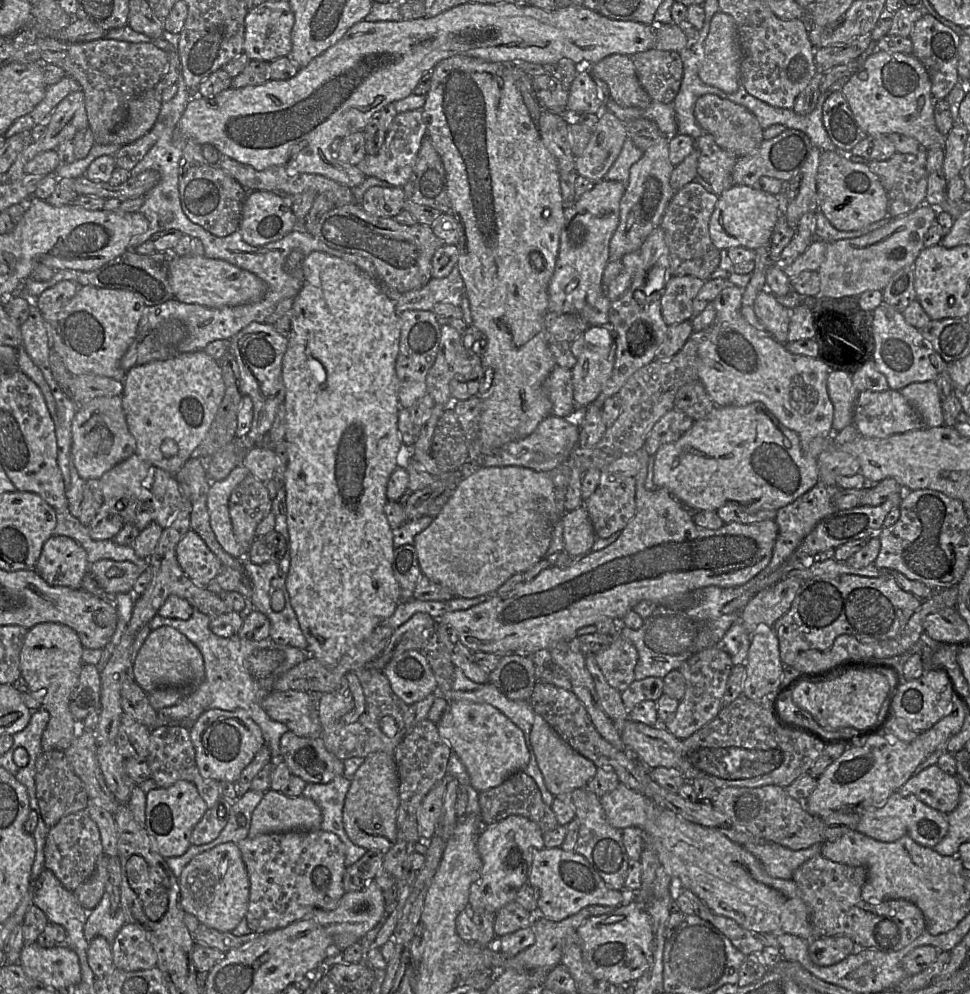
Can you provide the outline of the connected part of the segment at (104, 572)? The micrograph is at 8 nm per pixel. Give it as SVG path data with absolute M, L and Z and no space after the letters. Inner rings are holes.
M101 559L90 566L90 572L109 596L115 596L131 593L135 581L143 571L129 561Z

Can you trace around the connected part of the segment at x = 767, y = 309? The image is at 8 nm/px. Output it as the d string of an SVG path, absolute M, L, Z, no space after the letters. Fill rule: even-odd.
M767 289L758 293L752 308L767 333L781 344L788 342L791 310L781 305L776 296Z

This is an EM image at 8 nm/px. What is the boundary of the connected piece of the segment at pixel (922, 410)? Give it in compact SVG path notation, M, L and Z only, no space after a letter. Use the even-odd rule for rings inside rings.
M934 381L911 383L899 391L918 412L924 427L944 425L941 400Z

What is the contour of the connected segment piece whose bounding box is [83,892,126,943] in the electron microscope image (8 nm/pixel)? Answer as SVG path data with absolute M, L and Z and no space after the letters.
M105 892L100 903L93 910L89 911L83 930L85 939L90 942L93 938L100 935L112 943L118 931L125 923L126 919L122 909L119 909L115 913L111 911L110 894Z

